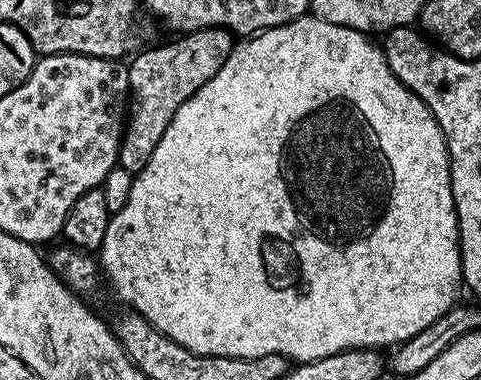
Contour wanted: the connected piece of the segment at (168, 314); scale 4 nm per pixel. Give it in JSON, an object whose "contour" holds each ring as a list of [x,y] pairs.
{"contour":[[[316,16],[296,18],[294,22],[288,22],[282,26],[276,26],[270,30],[263,30],[244,39],[242,44],[234,45],[231,56],[227,56],[227,64],[191,96],[175,112],[175,120],[167,124],[167,132],[163,132],[163,140],[159,140],[159,148],[155,148],[151,160],[147,160],[147,168],[135,175],[131,196],[127,196],[127,204],[118,214],[109,219],[109,227],[105,233],[105,239],[99,251],[99,265],[107,282],[113,285],[113,290],[125,301],[126,307],[137,310],[149,321],[159,332],[166,334],[175,344],[183,344],[196,354],[210,354],[211,356],[231,356],[232,358],[254,358],[255,356],[267,356],[268,354],[281,354],[294,363],[314,362],[323,356],[331,356],[340,350],[364,350],[366,348],[388,348],[396,347],[405,342],[411,336],[423,332],[439,316],[443,316],[458,301],[457,289],[462,289],[463,279],[461,276],[461,244],[457,237],[457,213],[453,203],[451,192],[451,176],[449,175],[449,151],[445,149],[445,137],[435,120],[435,116],[419,100],[419,96],[412,94],[407,87],[391,72],[391,68],[385,59],[385,51],[380,45],[373,46],[368,33],[363,30],[352,30],[350,26],[331,24],[327,20]]]}

